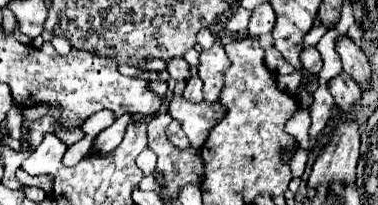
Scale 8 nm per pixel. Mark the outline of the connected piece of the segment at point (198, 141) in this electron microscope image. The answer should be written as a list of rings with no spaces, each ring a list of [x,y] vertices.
[[[172,96],[170,102],[170,110],[174,120],[178,120],[182,124],[182,130],[186,132],[192,148],[200,148],[204,146],[212,126],[216,126],[216,122],[220,122],[224,118],[224,106],[220,106],[220,102],[200,102],[200,104],[192,104],[184,98],[176,98]]]

